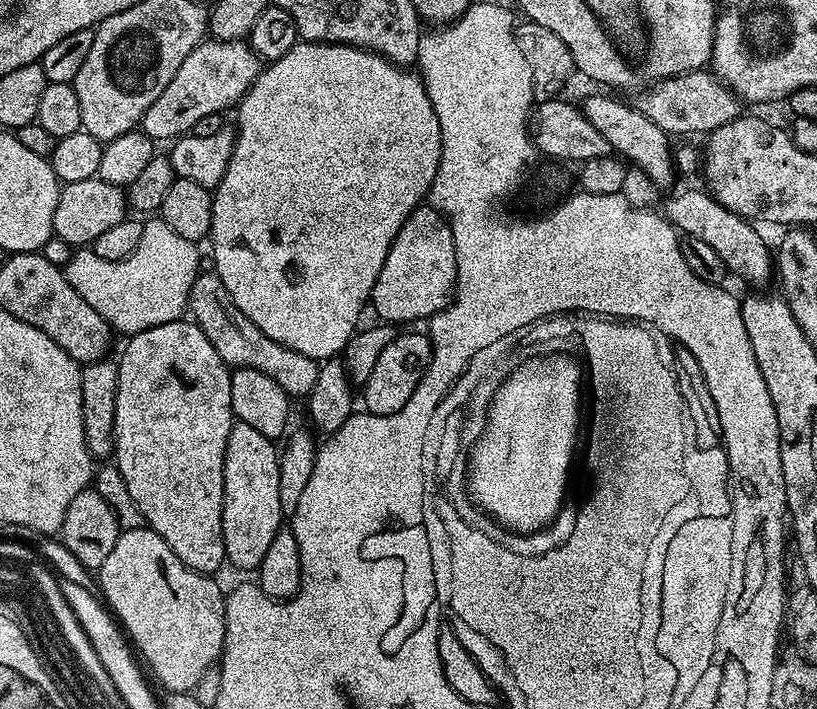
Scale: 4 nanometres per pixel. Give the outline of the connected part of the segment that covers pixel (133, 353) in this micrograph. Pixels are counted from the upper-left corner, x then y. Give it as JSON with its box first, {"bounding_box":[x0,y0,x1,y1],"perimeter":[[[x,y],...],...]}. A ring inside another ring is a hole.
{"bounding_box":[114,318,234,574],"perimeter":[[[181,318],[176,321],[166,322],[165,325],[151,326],[142,330],[129,339],[124,353],[118,359],[118,394],[116,395],[116,413],[114,414],[114,463],[116,468],[126,478],[126,490],[130,490],[130,498],[142,510],[144,523],[152,528],[164,539],[166,546],[182,558],[186,566],[190,566],[196,572],[216,574],[220,567],[225,567],[224,539],[222,538],[222,506],[224,505],[224,455],[226,454],[226,442],[230,438],[230,430],[234,423],[232,415],[232,403],[230,402],[230,382],[232,372],[222,358],[218,358],[218,350],[210,346],[210,338],[202,334],[202,330],[191,319]]]}

